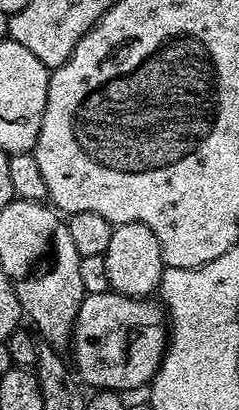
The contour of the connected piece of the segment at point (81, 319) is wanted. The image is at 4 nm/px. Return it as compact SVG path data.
M111 290L87 294L74 322L72 367L87 388L127 393L153 380L167 342L166 312L153 298L133 299Z

